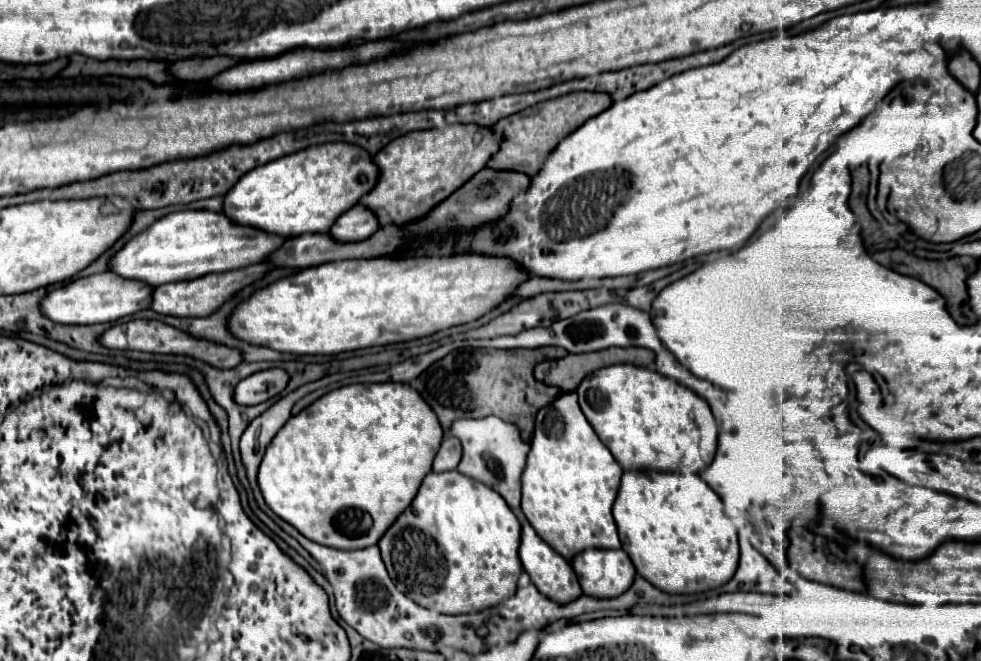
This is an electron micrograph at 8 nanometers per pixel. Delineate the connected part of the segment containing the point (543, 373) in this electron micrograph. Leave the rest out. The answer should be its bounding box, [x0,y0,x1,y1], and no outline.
[534,348,654,392]

